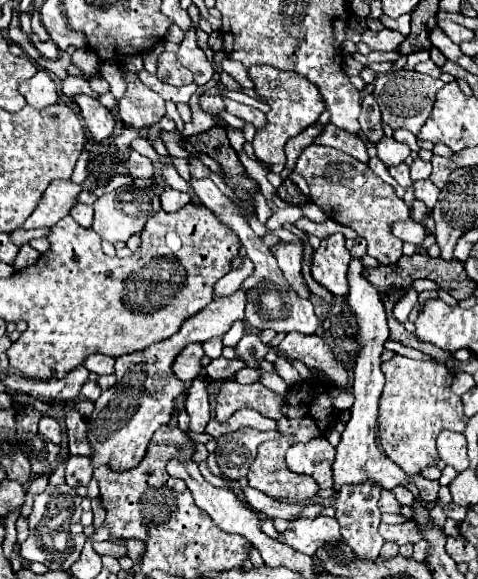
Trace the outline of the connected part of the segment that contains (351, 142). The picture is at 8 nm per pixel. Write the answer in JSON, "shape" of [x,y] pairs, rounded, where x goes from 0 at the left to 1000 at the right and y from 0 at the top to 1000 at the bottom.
{"shape":[[[686,212],[686,216],[678,219],[678,226],[674,226],[674,233],[661,240],[661,247],[665,247],[665,250],[703,254],[703,257],[711,257],[711,261],[745,271],[745,275],[757,278],[757,282],[770,282],[770,275],[774,275],[770,264],[766,264],[762,244],[757,244],[749,233],[736,233],[736,230],[728,230],[728,226],[715,226],[715,223],[707,223],[703,216],[695,216],[695,212]]]}

